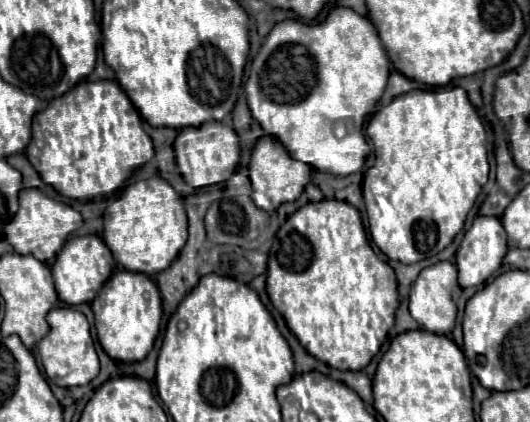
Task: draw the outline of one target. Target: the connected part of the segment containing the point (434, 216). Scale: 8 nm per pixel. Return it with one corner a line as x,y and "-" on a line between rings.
451,87
451,89
439,89
439,91
423,91
423,89
415,89
415,91
409,91
409,93
403,93
399,97
395,97
387,107
379,109
369,125
367,125
367,135
371,137
371,141
374,145
375,152
375,165
365,173
365,181
362,184
362,193
365,197
365,205
367,205
367,215
369,215
369,227
371,227
371,239
375,241
375,245
393,261
401,261
401,263
417,263
425,257
431,257
431,255
437,255
439,251
443,251
445,247
451,245
453,237
463,229
465,225
465,219
467,219
467,213
469,209
473,207
475,199
479,197
481,193
481,187
488,181
489,175
489,163
488,153
485,149
485,129
483,129
483,122
475,107
471,105
469,97
467,97
467,91
461,89
461,87

